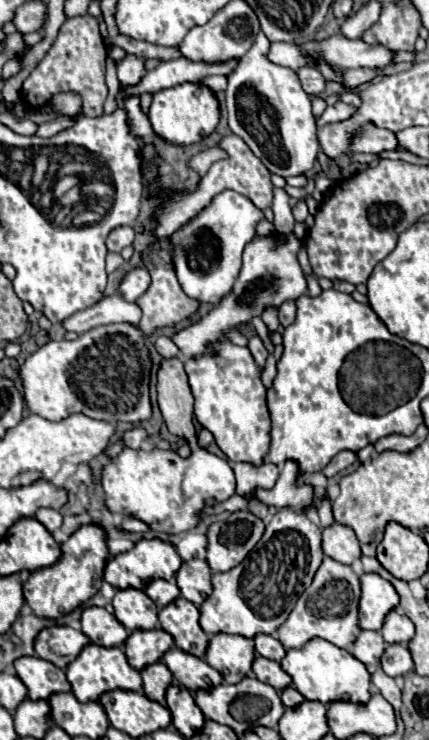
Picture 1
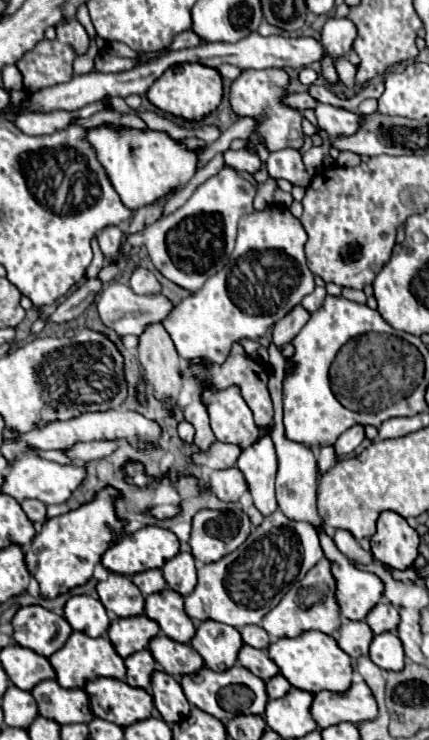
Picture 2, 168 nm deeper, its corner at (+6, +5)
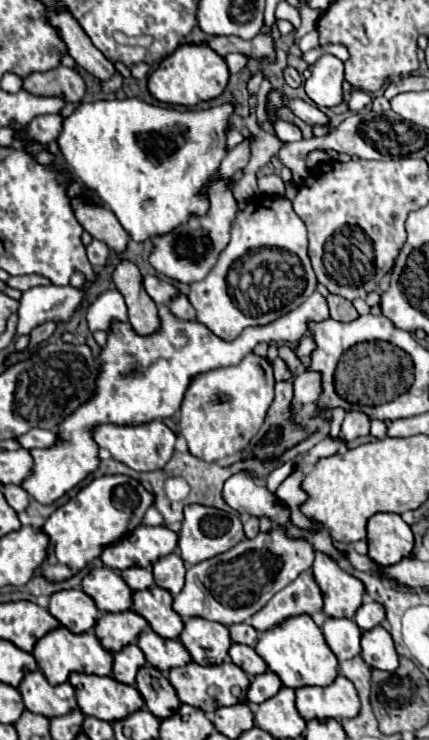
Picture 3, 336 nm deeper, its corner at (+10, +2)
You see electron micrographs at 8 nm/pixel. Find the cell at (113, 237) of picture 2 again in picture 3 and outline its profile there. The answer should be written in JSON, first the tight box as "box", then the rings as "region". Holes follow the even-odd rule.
{"box":[86,240,110,268],"region":[[[92,240],[92,244],[86,248],[86,252],[88,252],[90,264],[96,268],[102,268],[110,256],[110,248],[100,240]]]}

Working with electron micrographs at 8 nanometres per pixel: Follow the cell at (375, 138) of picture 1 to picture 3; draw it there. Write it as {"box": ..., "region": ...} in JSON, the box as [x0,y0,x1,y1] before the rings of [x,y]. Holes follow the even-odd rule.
{"box":[290,100,330,126],"region":[[[290,100],[290,110],[310,126],[330,126],[330,118],[314,104],[306,104],[304,100]]]}

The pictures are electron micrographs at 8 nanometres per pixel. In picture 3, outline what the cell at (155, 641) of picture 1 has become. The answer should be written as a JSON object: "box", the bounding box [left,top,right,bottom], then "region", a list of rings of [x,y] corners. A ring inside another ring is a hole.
{"box":[94,610,148,654],"region":[[[126,610],[126,612],[118,612],[118,614],[110,614],[110,612],[102,614],[98,618],[94,630],[96,630],[100,644],[108,652],[116,654],[124,646],[134,644],[146,626],[148,626],[148,622],[140,614]]]}

